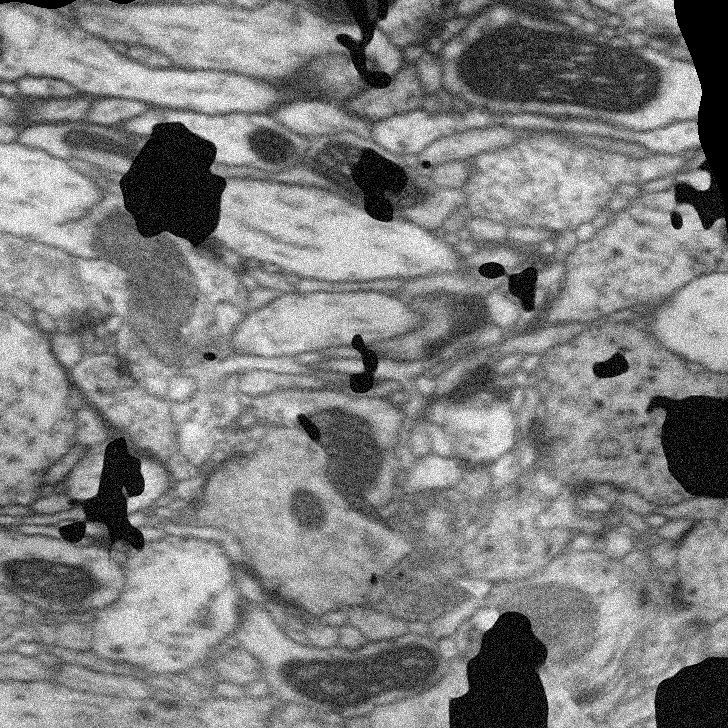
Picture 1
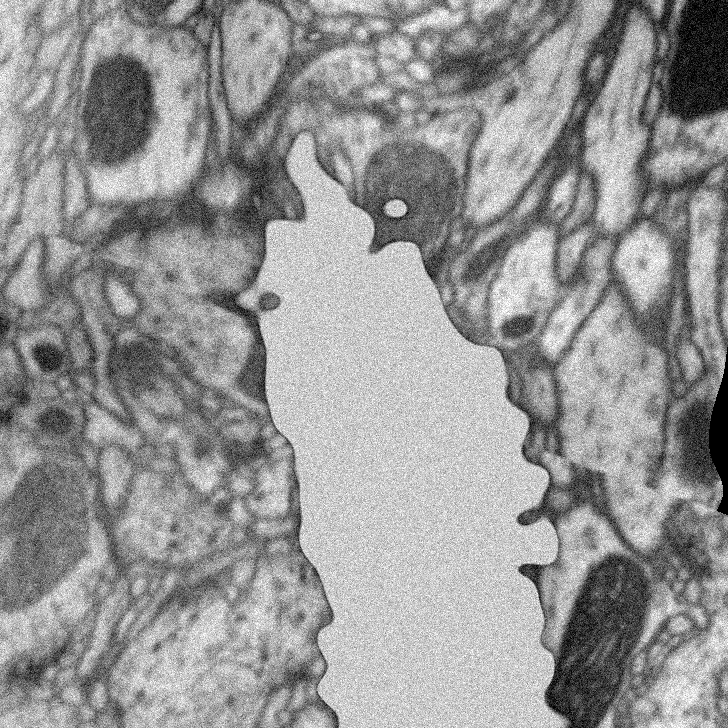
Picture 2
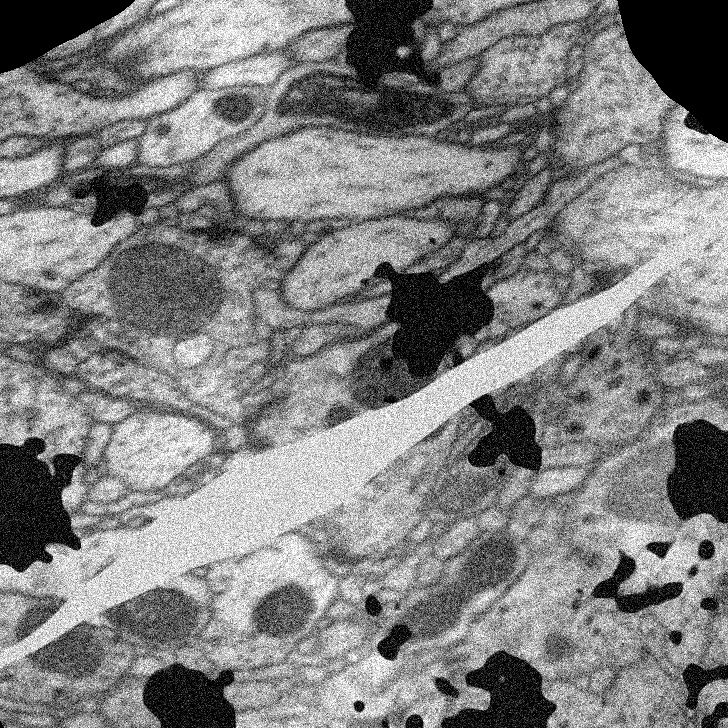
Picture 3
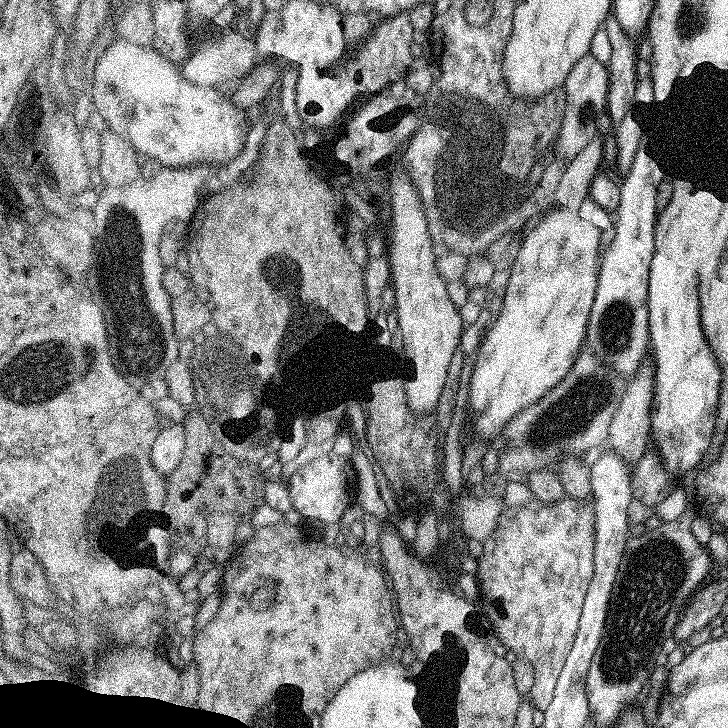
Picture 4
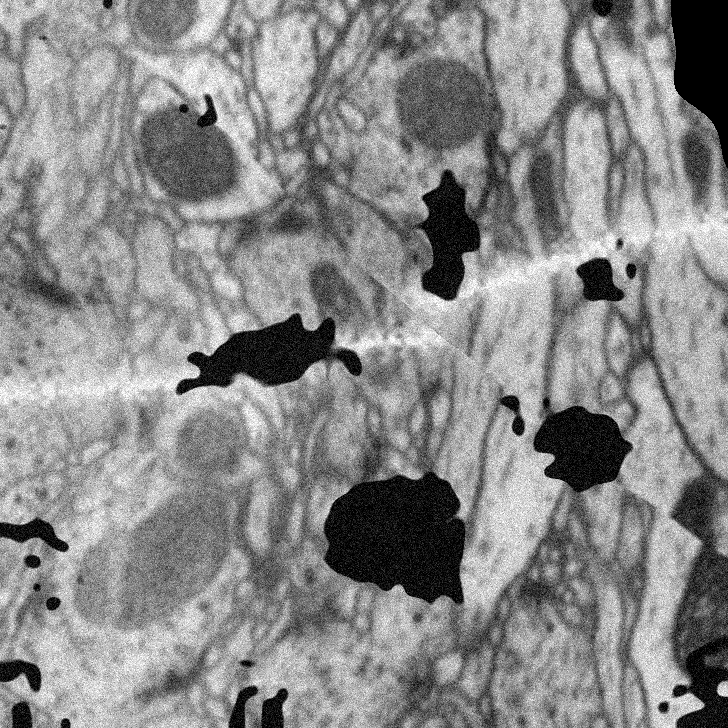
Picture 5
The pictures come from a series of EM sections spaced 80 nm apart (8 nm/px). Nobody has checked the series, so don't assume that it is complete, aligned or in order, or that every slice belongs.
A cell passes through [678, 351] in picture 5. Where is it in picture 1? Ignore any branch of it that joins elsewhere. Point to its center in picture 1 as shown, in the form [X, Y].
[273, 40]

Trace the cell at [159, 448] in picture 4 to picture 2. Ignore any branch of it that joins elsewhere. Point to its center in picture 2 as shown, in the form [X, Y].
[107, 429]

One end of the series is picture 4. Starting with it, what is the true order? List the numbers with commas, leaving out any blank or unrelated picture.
4, 1, 3, 2, 5

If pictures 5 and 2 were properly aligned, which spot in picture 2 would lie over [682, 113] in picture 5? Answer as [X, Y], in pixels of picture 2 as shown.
[656, 200]

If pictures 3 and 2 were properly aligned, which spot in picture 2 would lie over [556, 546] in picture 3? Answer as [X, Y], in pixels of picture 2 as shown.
[32, 400]

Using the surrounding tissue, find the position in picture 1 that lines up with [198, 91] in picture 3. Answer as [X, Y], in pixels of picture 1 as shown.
[229, 103]

